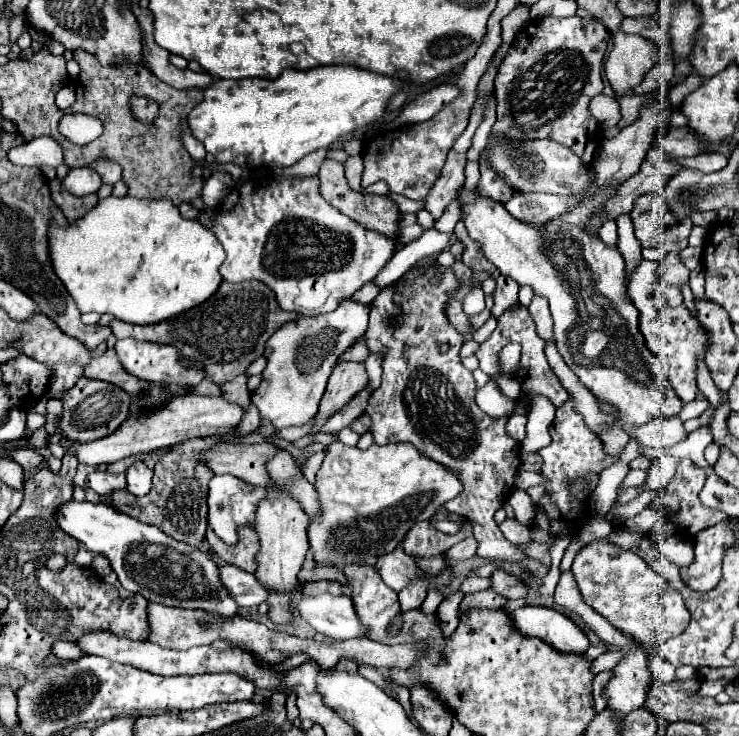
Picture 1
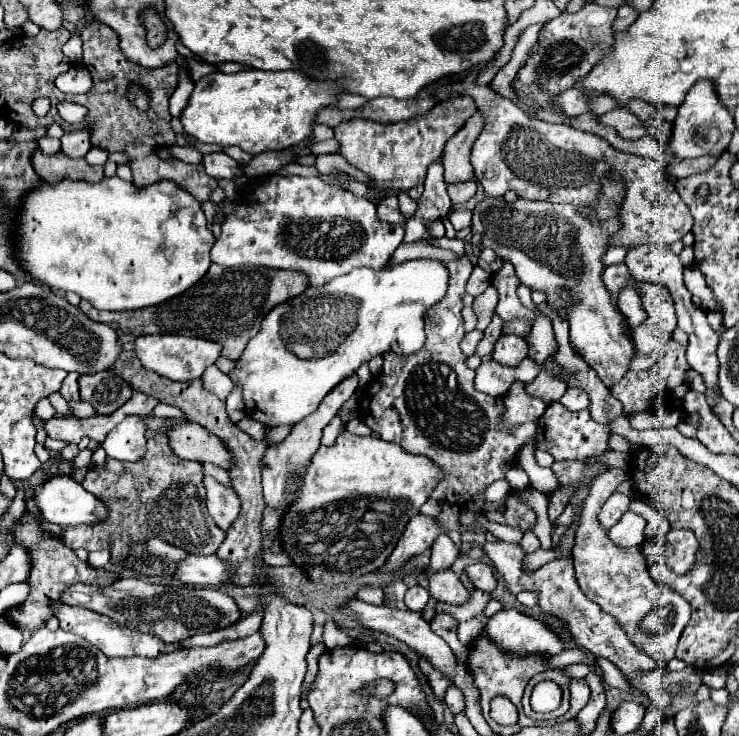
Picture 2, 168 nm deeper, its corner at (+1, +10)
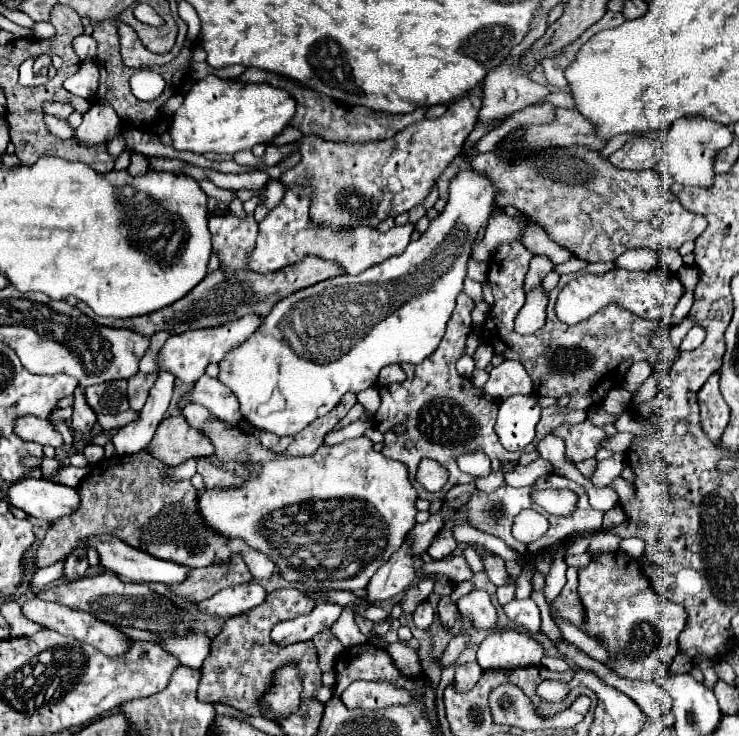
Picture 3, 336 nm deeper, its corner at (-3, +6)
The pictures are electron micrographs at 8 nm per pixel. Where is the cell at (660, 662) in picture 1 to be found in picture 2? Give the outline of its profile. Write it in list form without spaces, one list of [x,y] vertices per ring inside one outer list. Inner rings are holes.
[[[608,468],[590,484],[588,498],[584,500],[584,510],[580,516],[580,526],[576,530],[576,544],[572,550],[572,560],[574,560],[574,570],[576,570],[576,580],[582,588],[582,592],[596,602],[604,612],[612,614],[618,624],[626,630],[628,638],[644,650],[648,656],[652,656],[658,662],[670,662],[674,658],[676,642],[684,630],[684,626],[690,620],[690,604],[678,592],[674,592],[666,584],[656,584],[646,566],[646,558],[642,554],[642,546],[632,546],[632,548],[622,548],[616,546],[608,538],[608,530],[602,528],[598,522],[598,514],[604,506],[604,502],[616,492],[616,488],[628,480],[628,472],[622,468]],[[664,610],[666,612],[666,626],[664,630],[652,632],[646,626],[646,620],[652,612]]]

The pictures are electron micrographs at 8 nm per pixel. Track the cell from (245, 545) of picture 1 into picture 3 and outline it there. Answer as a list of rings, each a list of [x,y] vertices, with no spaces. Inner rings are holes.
[[[200,458],[198,460],[198,474],[202,474],[206,488],[214,488],[214,486],[236,486],[242,484],[242,478],[236,476],[230,470],[222,470],[216,464],[210,462],[210,458]]]

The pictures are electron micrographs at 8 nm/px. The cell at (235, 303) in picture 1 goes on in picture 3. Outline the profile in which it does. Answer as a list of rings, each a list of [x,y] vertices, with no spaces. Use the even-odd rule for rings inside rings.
[[[306,256],[306,260],[300,260],[298,264],[290,264],[286,268],[280,268],[278,272],[268,272],[268,274],[260,274],[260,272],[252,272],[252,270],[234,270],[234,272],[210,272],[198,286],[194,286],[184,298],[180,298],[178,302],[156,310],[152,314],[146,316],[138,316],[138,318],[130,318],[130,320],[118,320],[118,318],[100,318],[96,316],[84,302],[78,302],[78,310],[86,312],[86,316],[90,316],[92,320],[96,320],[98,324],[104,326],[114,326],[114,328],[130,328],[134,332],[140,332],[144,336],[152,336],[158,330],[166,330],[170,334],[182,334],[188,330],[196,330],[196,328],[214,328],[220,324],[226,324],[230,320],[242,318],[246,314],[260,314],[266,316],[270,314],[272,306],[276,302],[280,302],[282,298],[308,288],[316,282],[334,278],[334,276],[342,276],[346,272],[342,272],[342,268],[338,268],[338,264],[322,260],[318,256]]]

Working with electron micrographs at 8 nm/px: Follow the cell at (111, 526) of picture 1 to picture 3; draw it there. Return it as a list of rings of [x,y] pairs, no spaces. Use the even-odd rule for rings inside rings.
[[[26,478],[10,484],[8,502],[14,508],[24,510],[28,516],[56,522],[62,516],[78,510],[78,490],[50,482],[44,478]]]

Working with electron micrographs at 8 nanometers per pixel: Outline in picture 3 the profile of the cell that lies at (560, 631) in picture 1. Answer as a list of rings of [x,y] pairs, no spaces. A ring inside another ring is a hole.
[[[494,630],[478,648],[478,664],[484,670],[538,666],[542,658],[542,646],[518,630]]]

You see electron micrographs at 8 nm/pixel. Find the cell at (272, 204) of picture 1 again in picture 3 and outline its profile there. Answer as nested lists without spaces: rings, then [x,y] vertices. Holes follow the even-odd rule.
[[[290,186],[286,190],[284,200],[270,210],[270,214],[260,222],[260,232],[258,232],[258,244],[254,252],[250,254],[250,270],[254,272],[276,272],[288,264],[294,264],[302,260],[308,254],[322,256],[324,260],[334,260],[342,268],[346,268],[348,274],[358,274],[364,272],[366,268],[380,264],[388,260],[390,256],[400,254],[408,242],[410,234],[414,230],[412,224],[404,226],[394,226],[386,234],[378,232],[376,228],[352,228],[352,230],[332,230],[328,226],[314,226],[308,216],[308,206],[310,206],[310,188],[308,186]]]

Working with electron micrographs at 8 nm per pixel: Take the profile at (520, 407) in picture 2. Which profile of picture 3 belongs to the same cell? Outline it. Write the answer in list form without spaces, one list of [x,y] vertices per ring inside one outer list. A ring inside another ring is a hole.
[[[512,396],[508,400],[500,402],[498,422],[496,422],[496,434],[506,450],[524,450],[534,440],[534,428],[540,420],[542,408],[536,404],[536,396]]]

